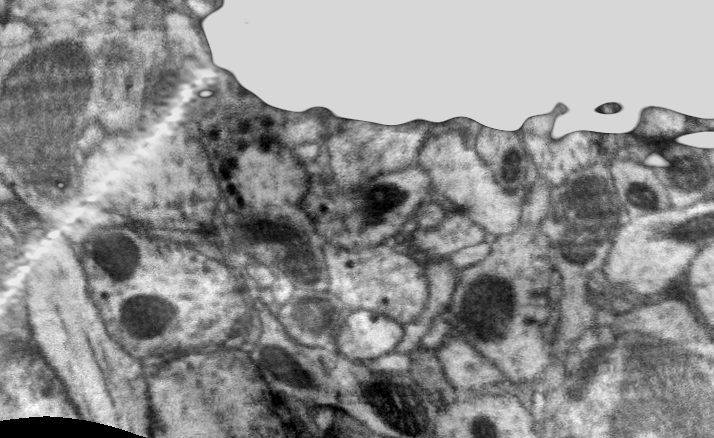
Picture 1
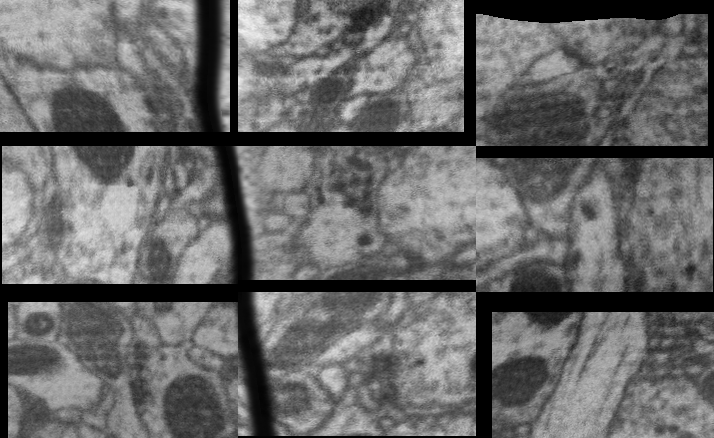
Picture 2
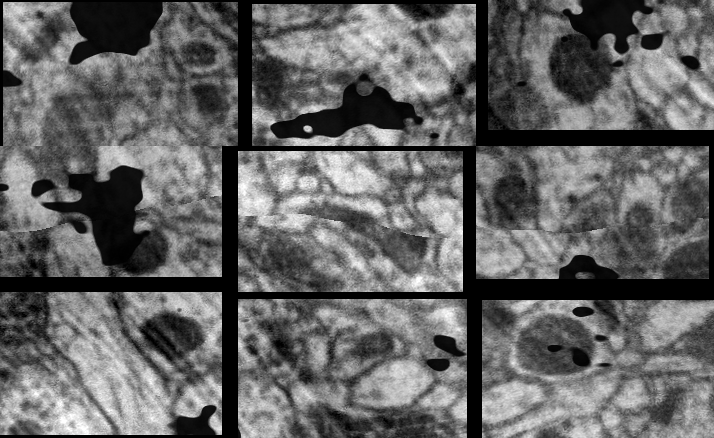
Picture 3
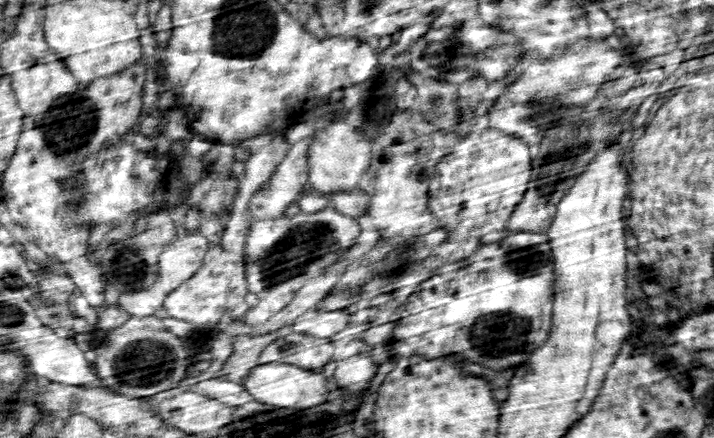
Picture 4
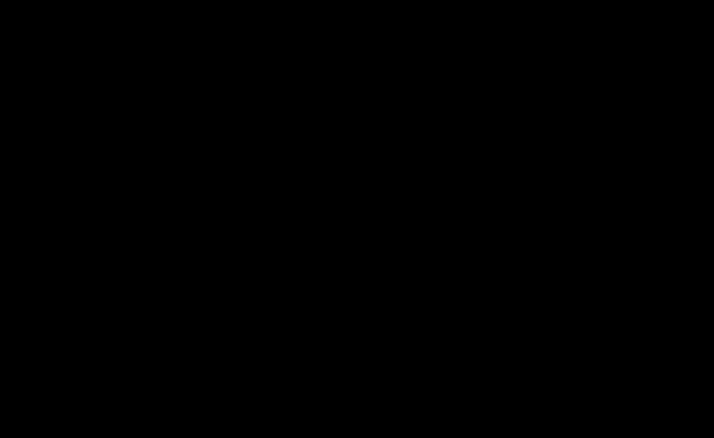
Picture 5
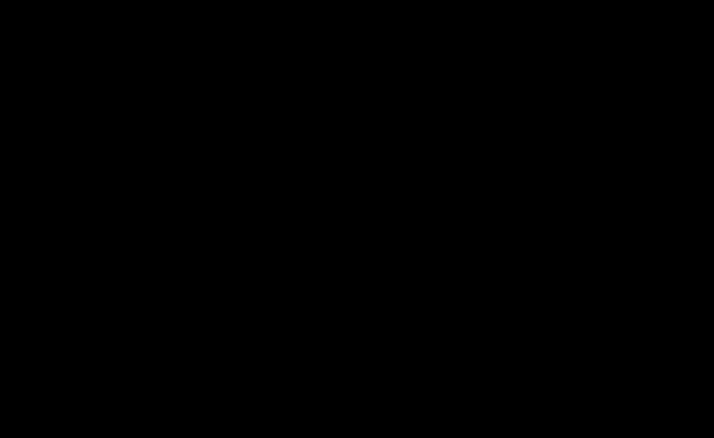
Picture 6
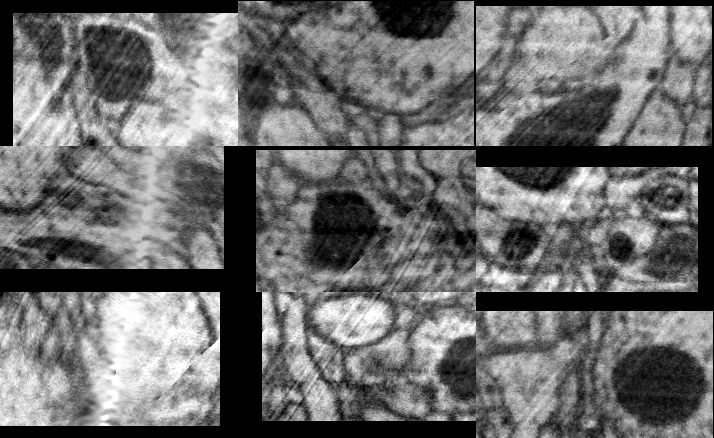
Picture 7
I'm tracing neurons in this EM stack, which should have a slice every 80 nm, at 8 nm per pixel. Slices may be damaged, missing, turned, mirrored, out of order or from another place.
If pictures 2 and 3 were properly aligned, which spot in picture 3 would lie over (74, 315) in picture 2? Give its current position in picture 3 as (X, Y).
(610, 210)

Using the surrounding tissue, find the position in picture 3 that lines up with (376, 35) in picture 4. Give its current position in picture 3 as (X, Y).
(269, 27)

